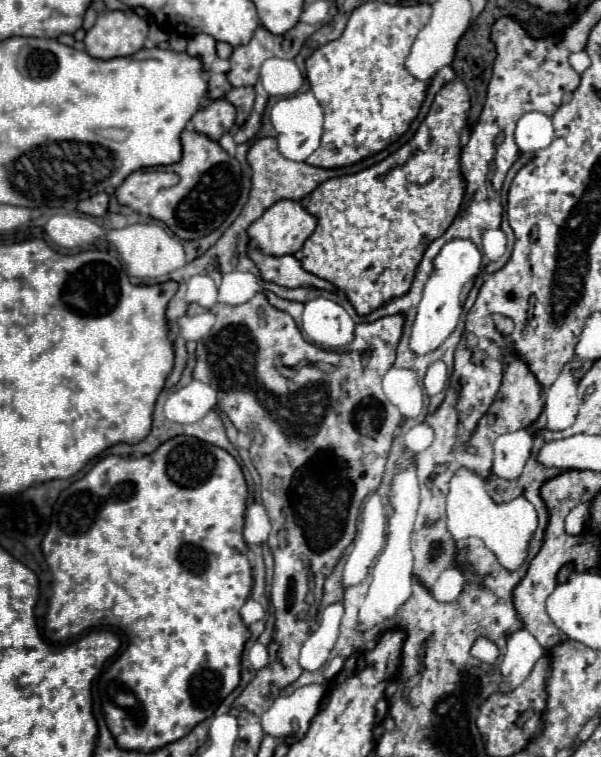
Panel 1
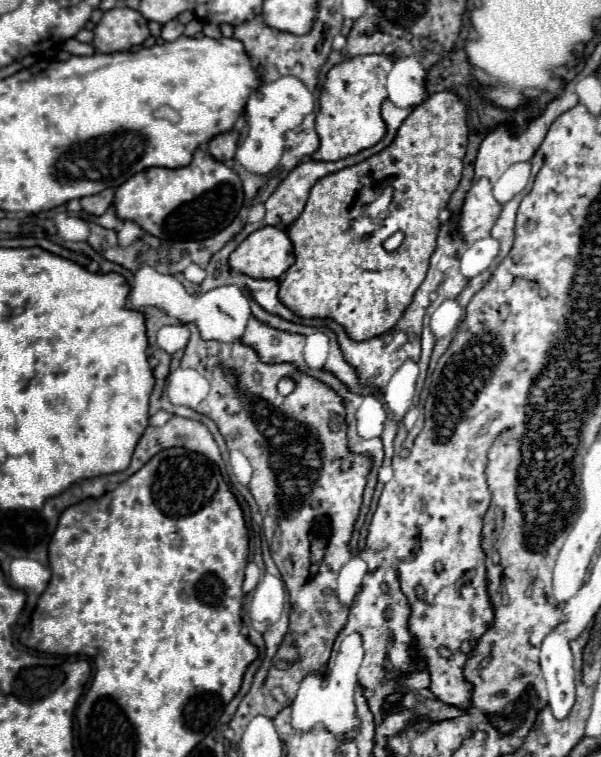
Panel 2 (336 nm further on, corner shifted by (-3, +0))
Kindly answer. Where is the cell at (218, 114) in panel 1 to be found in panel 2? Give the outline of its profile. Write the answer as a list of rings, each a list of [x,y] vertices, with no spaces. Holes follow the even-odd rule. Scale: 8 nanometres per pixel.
[[[226,132],[226,134],[218,134],[208,142],[208,152],[218,160],[218,162],[226,162],[232,160],[236,154],[236,146],[238,146],[238,132]]]

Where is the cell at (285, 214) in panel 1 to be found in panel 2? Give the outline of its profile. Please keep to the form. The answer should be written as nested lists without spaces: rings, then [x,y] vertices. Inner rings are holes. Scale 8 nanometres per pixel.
[[[274,226],[252,232],[228,258],[230,270],[256,280],[278,280],[292,264],[290,238]]]

